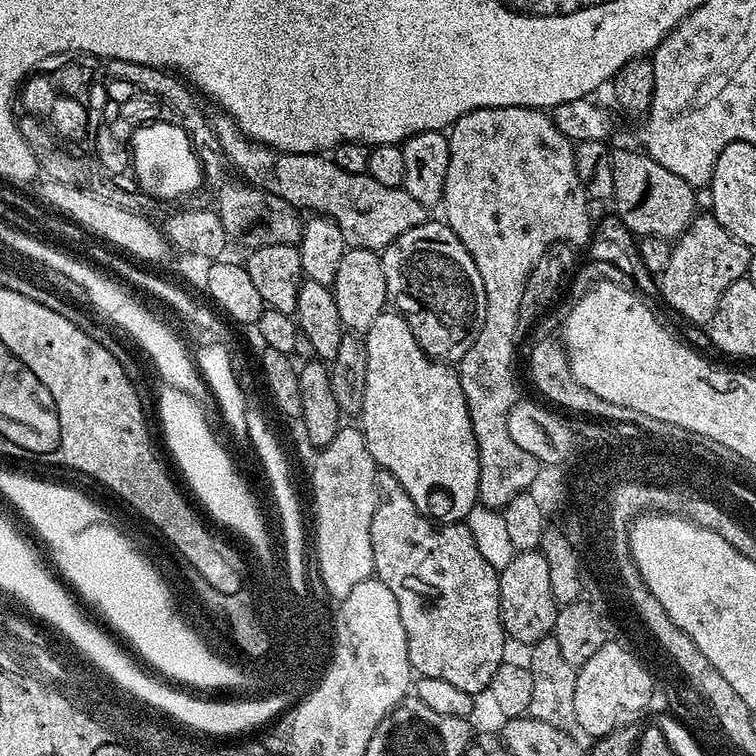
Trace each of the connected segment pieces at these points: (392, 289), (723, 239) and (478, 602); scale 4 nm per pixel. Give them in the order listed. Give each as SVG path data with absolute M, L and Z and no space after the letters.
M429 218L422 226L406 230L402 238L380 252L380 261L395 311L410 326L420 349L433 360L458 362L474 346L474 338L482 330L486 286L458 234L448 223L437 220Z
M697 215L690 227L672 244L670 266L659 273L660 292L664 300L681 316L681 321L707 326L726 290L734 282L745 279L753 253L738 238L731 236L715 216Z
M382 467L376 469L376 494L378 503L374 518L370 518L370 546L374 550L374 572L390 586L398 598L402 626L406 630L408 653L413 673L417 677L442 678L473 694L487 693L495 671L506 660L504 640L506 633L500 620L500 573L482 558L470 534L467 523L442 524L429 520L410 502L410 494Z

